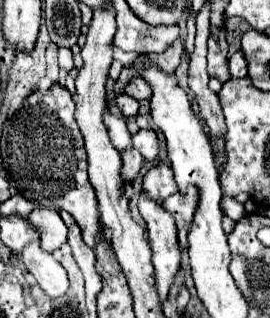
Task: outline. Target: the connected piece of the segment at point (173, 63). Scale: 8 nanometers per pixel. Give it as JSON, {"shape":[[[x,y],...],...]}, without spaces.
{"shape":[[[176,40],[170,50],[166,50],[164,54],[146,54],[150,62],[156,62],[162,70],[166,72],[174,72],[178,66],[180,66],[180,54],[184,50],[184,44],[182,40]]]}

